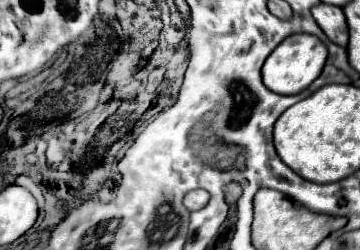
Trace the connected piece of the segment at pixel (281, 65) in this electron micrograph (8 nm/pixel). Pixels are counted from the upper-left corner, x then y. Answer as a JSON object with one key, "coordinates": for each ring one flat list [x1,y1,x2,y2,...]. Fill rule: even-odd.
{"coordinates":[[293,34,287,36,265,60,263,66,263,84,277,94,299,94,303,92,323,70,327,62,325,44,313,34]]}

